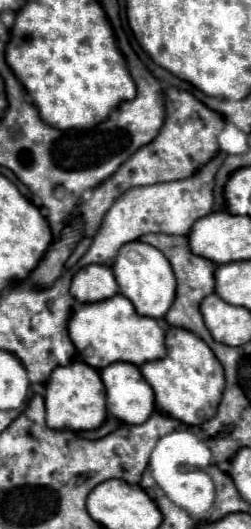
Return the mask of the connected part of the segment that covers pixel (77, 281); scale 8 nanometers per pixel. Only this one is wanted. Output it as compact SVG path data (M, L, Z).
M88 264L74 274L70 294L78 302L98 302L118 294L118 282L108 266Z

